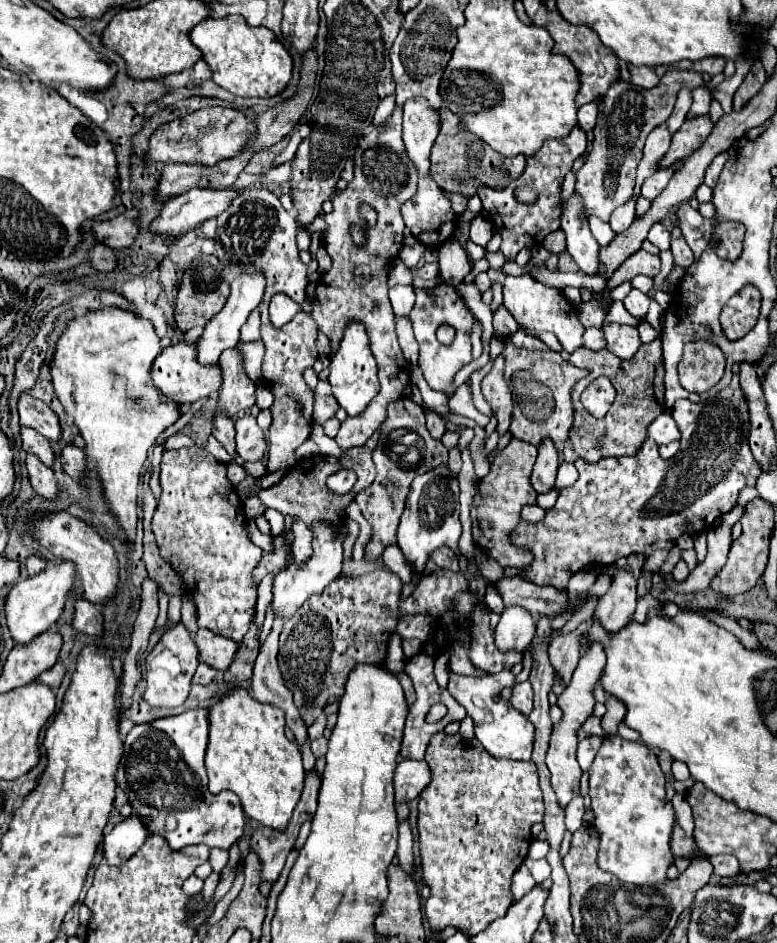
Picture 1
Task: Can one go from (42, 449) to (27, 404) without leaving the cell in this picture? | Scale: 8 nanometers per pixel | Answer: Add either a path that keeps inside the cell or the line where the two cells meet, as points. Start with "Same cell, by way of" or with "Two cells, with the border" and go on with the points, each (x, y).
Two cells, with the border (20, 425), (35, 429), (53, 444)

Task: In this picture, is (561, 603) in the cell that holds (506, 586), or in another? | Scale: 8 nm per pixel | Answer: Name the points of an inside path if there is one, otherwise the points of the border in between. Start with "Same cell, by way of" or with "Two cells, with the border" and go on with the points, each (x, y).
Same cell, by way of (530, 589)

